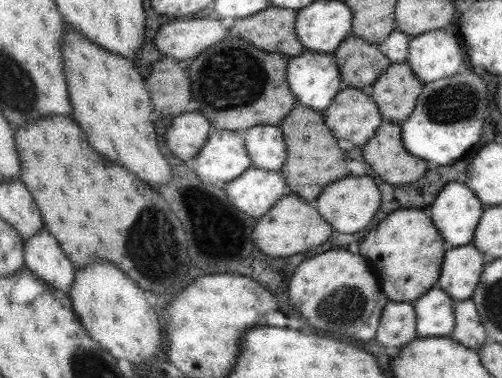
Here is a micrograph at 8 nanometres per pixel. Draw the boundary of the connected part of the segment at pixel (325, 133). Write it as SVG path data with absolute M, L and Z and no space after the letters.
M297 101L283 117L278 128L281 130L286 151L285 159L279 169L285 185L291 194L312 205L329 182L337 181L339 177L347 175L347 169L343 165L345 155L341 149L335 147L336 139L324 124L320 112L313 111Z

